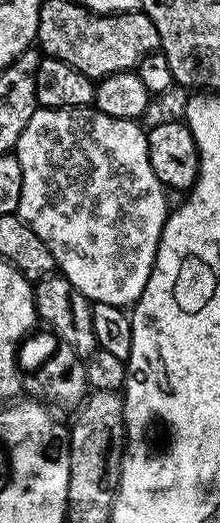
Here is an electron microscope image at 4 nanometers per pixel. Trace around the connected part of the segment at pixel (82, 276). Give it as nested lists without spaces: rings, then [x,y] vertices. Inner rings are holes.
[[[72,106],[60,110],[47,110],[39,108],[35,110],[32,120],[20,132],[20,140],[16,147],[16,153],[20,160],[20,172],[22,173],[22,191],[20,192],[20,204],[18,205],[17,215],[23,222],[27,222],[44,240],[48,252],[52,252],[55,265],[60,271],[61,277],[67,278],[74,287],[91,303],[99,302],[100,304],[112,304],[123,308],[133,307],[138,297],[144,292],[148,284],[148,276],[152,276],[152,268],[156,260],[156,252],[160,244],[162,229],[168,217],[168,205],[166,206],[167,187],[152,172],[152,160],[148,160],[148,140],[146,139],[147,131],[133,118],[113,118],[104,112],[90,106]],[[42,156],[62,156],[62,166],[70,166],[70,178],[84,180],[88,184],[88,176],[98,180],[92,182],[88,188],[80,188],[76,200],[70,198],[70,202],[76,202],[76,212],[82,212],[82,216],[76,218],[44,218],[44,212],[38,210],[58,210],[56,202],[52,208],[48,208],[44,202],[44,190],[46,184],[44,180],[52,180],[48,186],[52,190],[52,198],[56,194],[54,188],[58,188],[58,178],[56,176],[42,176]],[[48,224],[66,224],[72,230],[78,228],[78,242],[82,236],[80,228],[84,224],[102,224],[102,248],[68,248],[68,242],[62,240],[62,232],[50,232]]]

